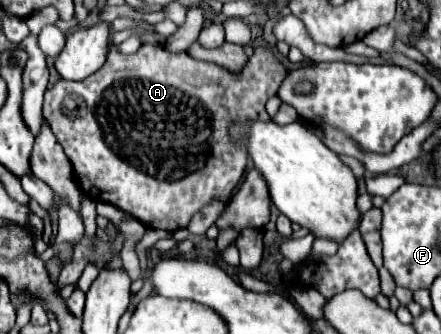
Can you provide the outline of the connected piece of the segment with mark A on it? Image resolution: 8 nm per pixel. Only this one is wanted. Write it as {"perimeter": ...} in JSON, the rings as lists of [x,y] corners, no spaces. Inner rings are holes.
{"perimeter":[[[144,43],[136,53],[132,55],[124,55],[118,51],[116,45],[110,47],[108,53],[108,61],[104,63],[104,67],[100,67],[96,73],[92,73],[90,77],[86,77],[84,81],[66,81],[60,79],[54,87],[50,87],[44,95],[44,117],[52,129],[52,133],[56,135],[58,143],[64,147],[64,153],[68,155],[68,159],[72,161],[74,167],[74,179],[78,183],[78,187],[92,197],[94,201],[106,201],[130,215],[134,215],[138,221],[142,221],[146,227],[154,227],[154,229],[164,229],[168,233],[174,233],[178,229],[184,229],[188,225],[188,221],[192,219],[194,213],[198,213],[210,199],[218,197],[222,201],[230,199],[232,189],[238,185],[244,169],[246,169],[246,161],[248,161],[248,151],[246,151],[246,137],[240,141],[232,141],[230,137],[230,125],[232,123],[244,123],[244,121],[260,121],[260,119],[270,119],[270,115],[266,113],[266,101],[270,97],[274,97],[278,93],[278,87],[282,85],[284,77],[286,77],[286,67],[278,61],[278,57],[274,53],[270,53],[268,47],[258,47],[252,55],[252,59],[248,59],[246,67],[244,67],[244,77],[232,75],[228,69],[218,67],[216,63],[206,63],[206,61],[198,61],[194,57],[190,57],[186,51],[180,53],[172,53],[168,49],[164,49],[162,45],[150,45]]]}

